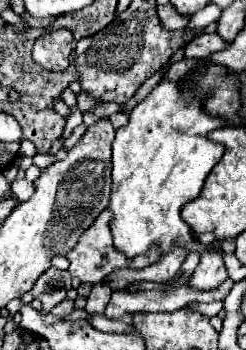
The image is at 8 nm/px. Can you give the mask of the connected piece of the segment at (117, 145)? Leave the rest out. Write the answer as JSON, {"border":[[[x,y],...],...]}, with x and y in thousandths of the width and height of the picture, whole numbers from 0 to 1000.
{"border":[[[663,223],[622,263],[541,309],[524,326],[524,349],[492,360],[459,400],[459,549],[443,571],[443,600],[467,611],[451,634],[467,709],[516,726],[524,737],[557,726],[589,726],[622,691],[638,691],[671,720],[711,703],[752,703],[776,720],[833,720],[833,703],[785,680],[785,657],[736,623],[736,589],[768,571],[793,571],[825,537],[825,514],[858,491],[858,480],[898,457],[911,417],[862,406],[841,383],[874,366],[898,366],[915,343],[898,331],[850,331],[841,314],[817,303],[817,280],[760,280],[736,263],[720,234]]]}

